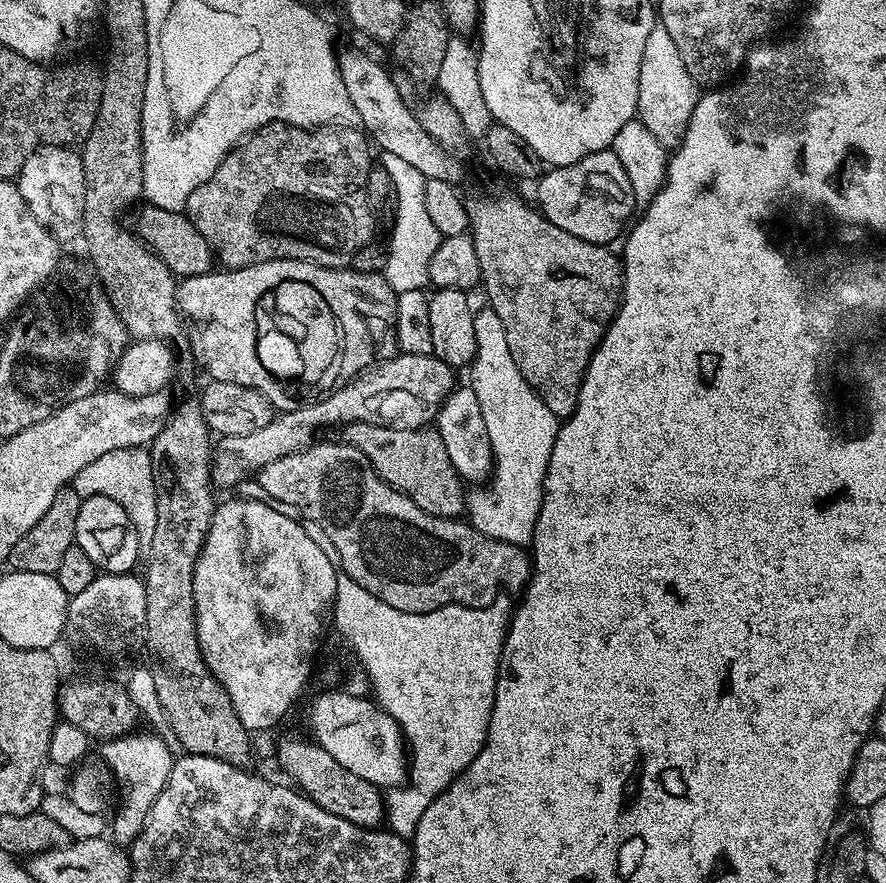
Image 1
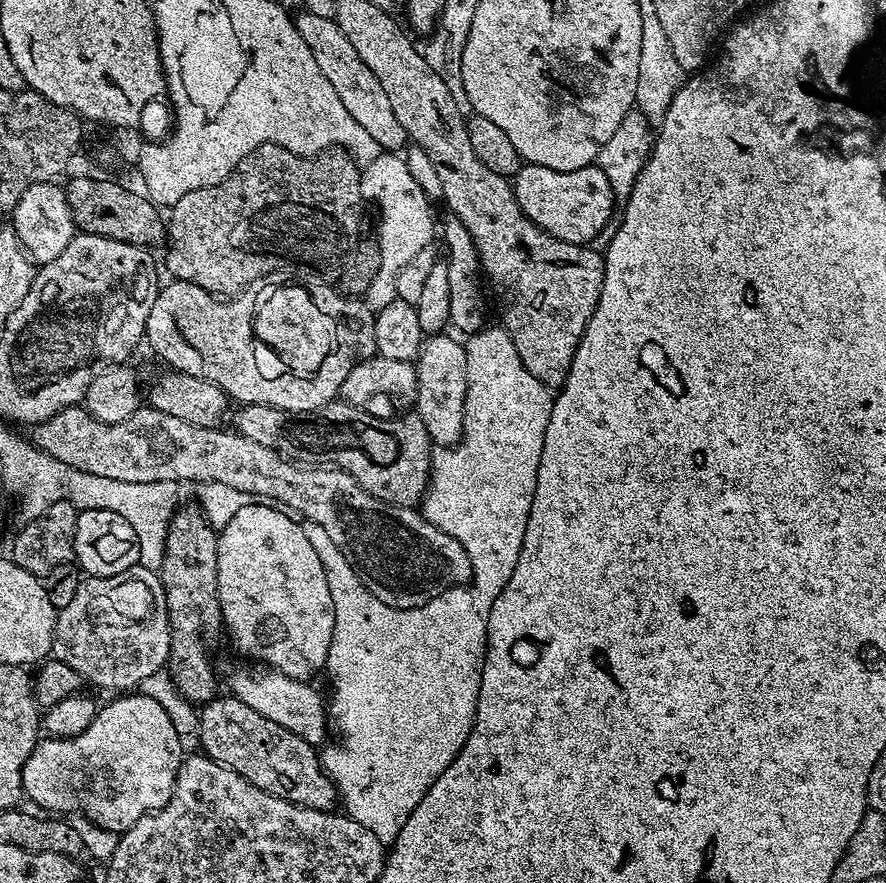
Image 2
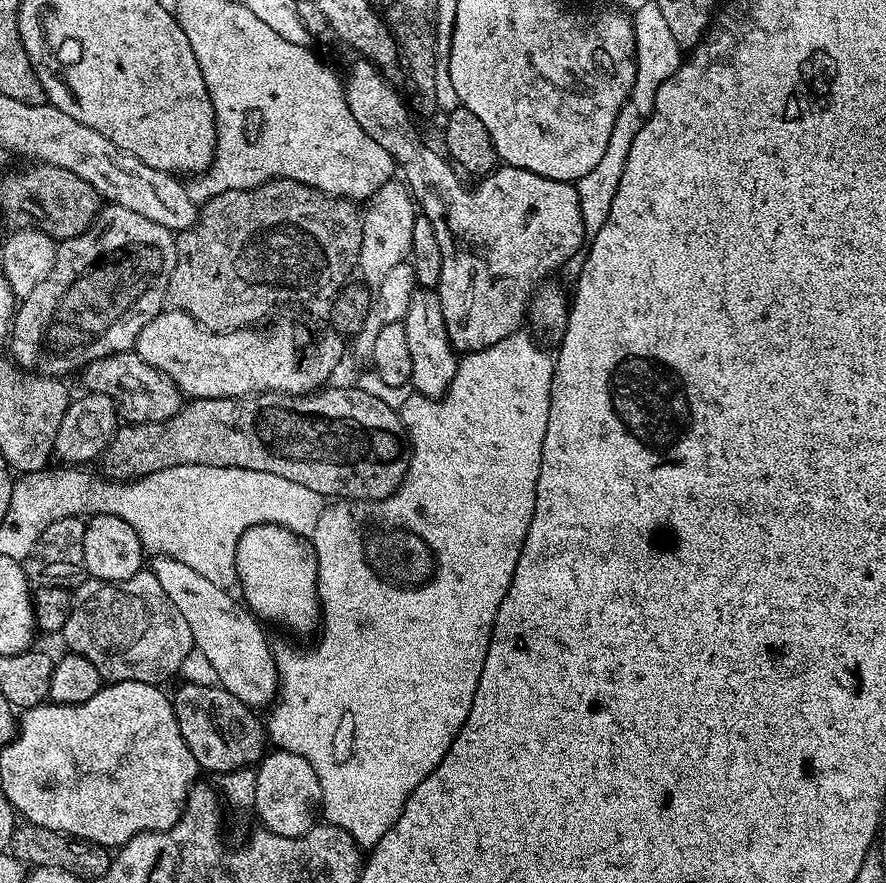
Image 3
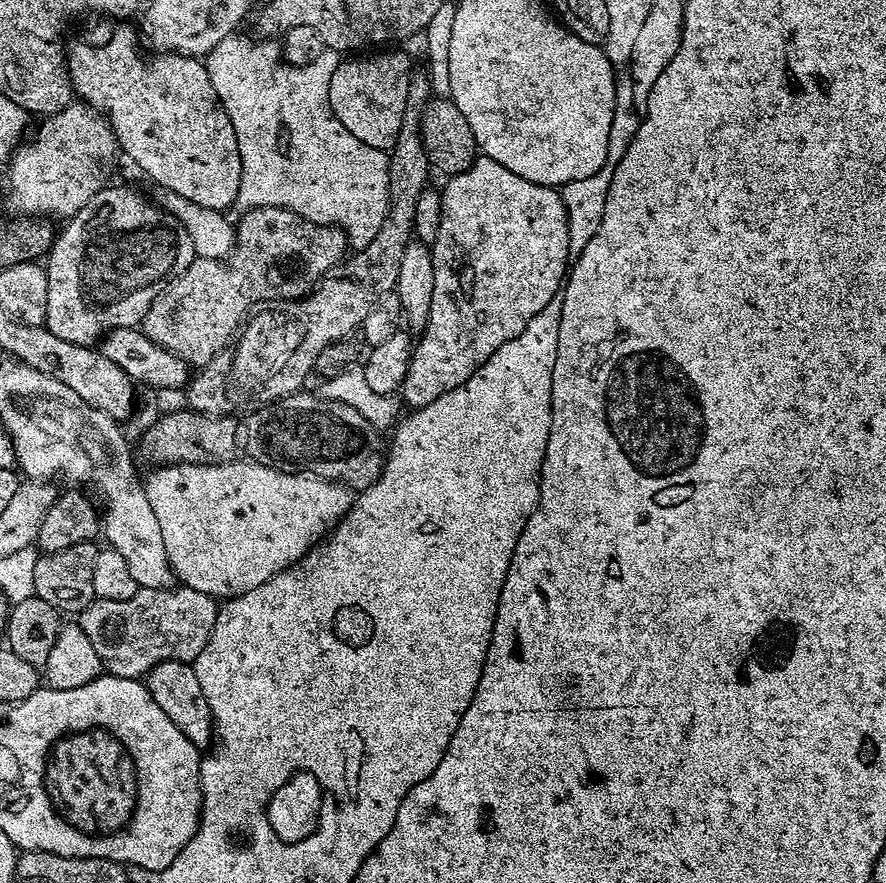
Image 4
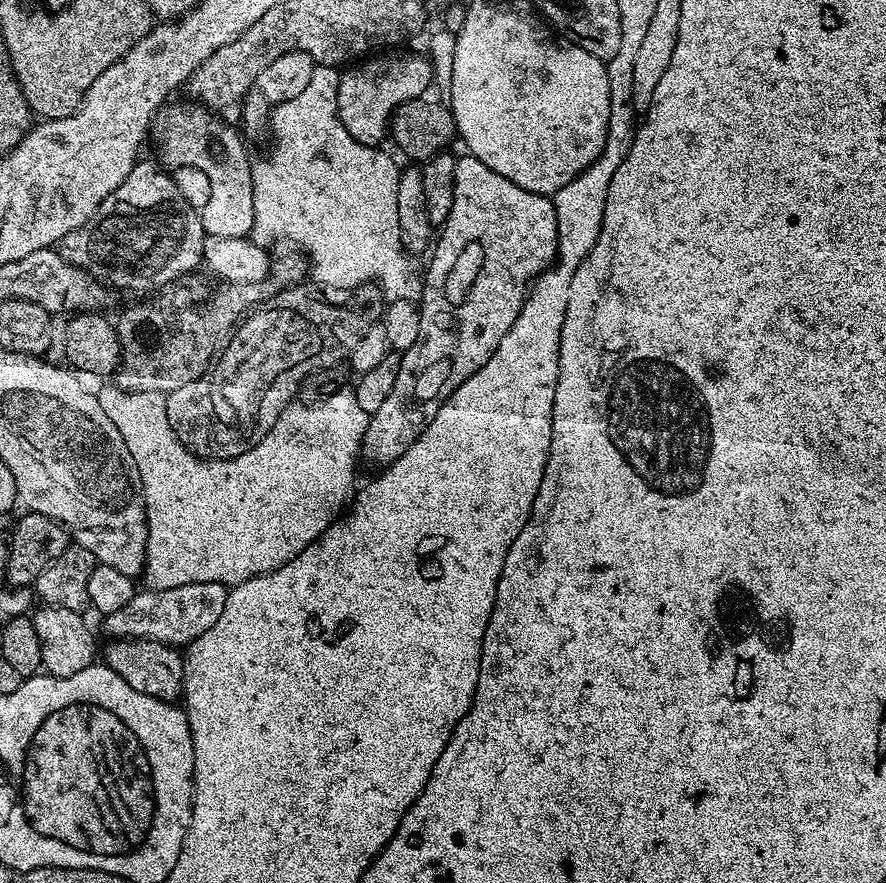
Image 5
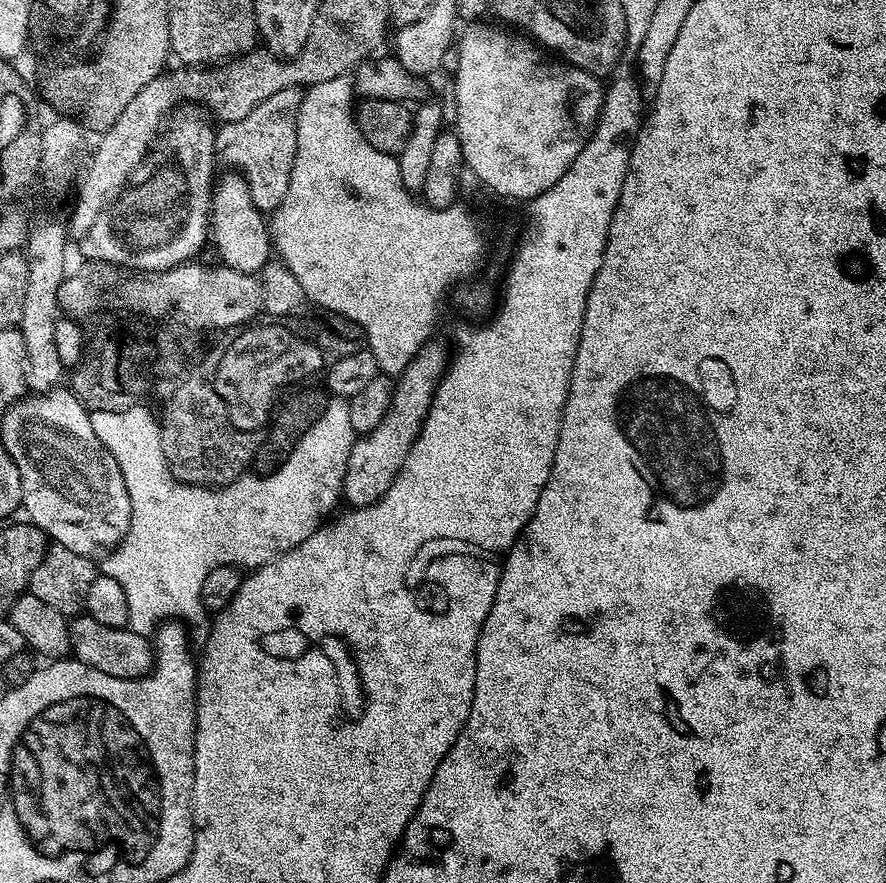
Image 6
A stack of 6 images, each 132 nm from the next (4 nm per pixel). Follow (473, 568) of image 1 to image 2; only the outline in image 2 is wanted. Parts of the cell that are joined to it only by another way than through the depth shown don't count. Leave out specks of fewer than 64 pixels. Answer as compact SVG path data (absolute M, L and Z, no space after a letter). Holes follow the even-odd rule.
M73 406L63 408L46 422L31 429L31 443L35 444L45 457L57 460L68 468L82 470L86 474L98 474L100 478L114 478L114 482L158 482L159 480L200 480L204 484L222 484L239 492L246 492L272 502L279 502L285 509L299 514L307 523L322 526L330 534L330 542L342 550L346 562L356 571L356 576L378 598L391 608L417 608L446 590L464 586L471 581L472 563L458 538L450 538L438 526L434 526L416 508L403 508L390 502L374 498L349 472L331 466L317 466L312 462L297 462L270 450L270 446L258 446L235 430L223 432L223 427L207 428L182 422L174 414L162 414L162 410L141 406L130 418L113 424L102 424L95 420L87 408Z

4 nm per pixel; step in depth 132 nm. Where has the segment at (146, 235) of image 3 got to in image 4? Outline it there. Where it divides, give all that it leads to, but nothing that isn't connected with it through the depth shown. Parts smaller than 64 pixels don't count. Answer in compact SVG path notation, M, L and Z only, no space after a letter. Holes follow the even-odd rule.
M102 187L98 190L98 194L94 194L94 198L90 198L90 202L86 202L86 206L82 206L82 210L78 210L76 215L65 223L68 225L64 229L61 227L57 231L56 239L52 241L52 248L46 254L48 289L46 290L44 324L51 332L58 334L58 338L66 338L66 342L92 346L103 337L105 332L113 328L137 327L150 310L152 303L160 297L161 292L191 266L196 251L192 245L190 234L186 234L186 226L182 226L182 222L178 222L178 218L174 218L169 212L164 211L159 204L153 202L149 197L148 200L142 193L135 192L132 188Z

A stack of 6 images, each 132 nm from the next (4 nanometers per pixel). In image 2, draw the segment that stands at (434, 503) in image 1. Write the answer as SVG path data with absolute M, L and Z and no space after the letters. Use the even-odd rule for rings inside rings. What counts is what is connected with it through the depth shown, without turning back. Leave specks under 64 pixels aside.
M347 402L325 404L317 412L287 412L265 404L246 404L235 409L235 431L240 432L250 442L258 442L258 446L270 446L270 450L297 462L315 462L320 466L331 466L349 472L374 498L382 502L397 504L403 508L416 508L424 499L424 491L428 488L428 477L432 475L432 453L434 445L426 426L422 426L422 418L415 414L397 414L391 420L379 420L361 408L355 408ZM364 440L380 440L381 448L370 453L364 449Z

